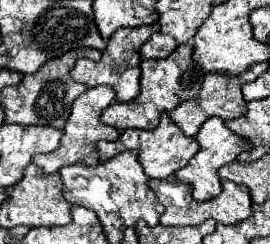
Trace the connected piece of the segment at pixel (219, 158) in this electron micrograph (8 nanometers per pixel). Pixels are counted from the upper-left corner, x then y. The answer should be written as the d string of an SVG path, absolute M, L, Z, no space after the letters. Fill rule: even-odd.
M209 118L203 122L203 126L199 128L195 140L199 142L199 152L189 160L189 164L181 170L177 170L173 176L175 180L179 182L185 182L193 188L193 198L203 202L203 200L209 200L209 198L215 198L219 192L221 192L221 180L217 176L217 170L227 164L227 162L233 162L243 150L249 150L251 148L251 142L233 134L225 122L221 118Z

